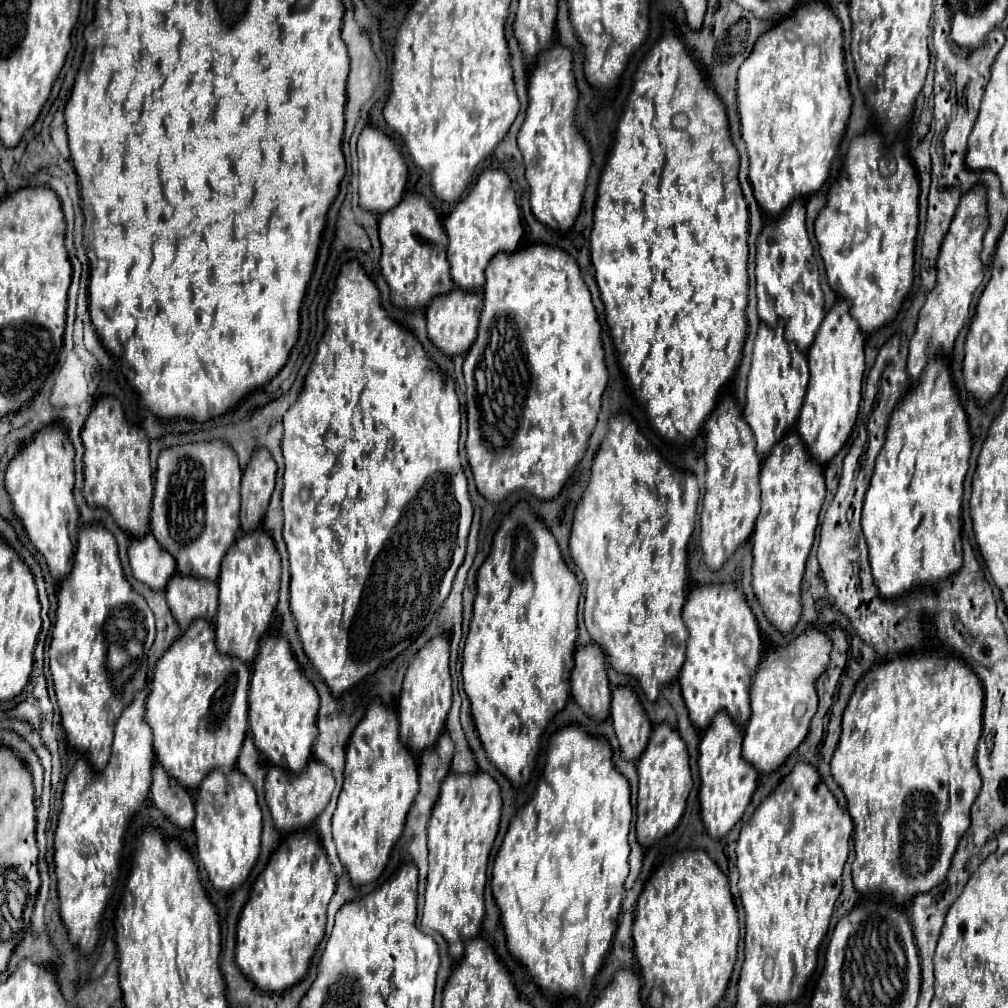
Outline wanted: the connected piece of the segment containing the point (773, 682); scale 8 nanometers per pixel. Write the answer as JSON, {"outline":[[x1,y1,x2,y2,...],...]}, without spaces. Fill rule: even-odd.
{"outline":[[809,628,787,648,771,648,763,654,751,682,751,720,745,728,743,758,761,774,775,772,803,742,817,710,815,682,829,664,831,640]]}

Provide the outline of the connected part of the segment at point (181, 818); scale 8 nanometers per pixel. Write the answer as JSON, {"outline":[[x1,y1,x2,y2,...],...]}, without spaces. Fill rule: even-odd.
{"outline":[[155,764,153,768,153,804,163,812,163,816,181,830,191,830,193,826,193,796,185,788,171,788,171,778,165,770]]}

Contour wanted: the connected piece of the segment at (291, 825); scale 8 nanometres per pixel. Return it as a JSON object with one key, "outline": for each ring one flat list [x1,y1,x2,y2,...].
{"outline":[[315,758,301,774,295,774,295,776,283,776,281,768,269,766,269,774,265,778,265,798,271,810,275,828,283,834,295,832,297,828,307,828,317,818,317,814,321,814,321,810,325,810,325,806,329,804,333,786,335,786,335,780,329,774,329,768,317,762]]}

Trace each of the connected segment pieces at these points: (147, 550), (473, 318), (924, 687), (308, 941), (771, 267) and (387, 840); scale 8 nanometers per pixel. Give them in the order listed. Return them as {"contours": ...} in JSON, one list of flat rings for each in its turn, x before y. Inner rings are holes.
{"contours":[[[151,532,141,540,131,540,129,562,133,568,133,576,139,582,147,584,151,590,165,590,167,582,175,574,175,558,159,546]],[[455,288,453,294,445,294,445,298,435,298,429,304,427,314,427,332,429,340,439,348,441,354,453,358,457,354,467,354,471,344,477,338,477,328,479,328,479,316,483,310,483,294,479,292,467,292,461,288]],[[929,652,903,656,903,658,897,658,891,662,873,666,857,682,853,696,849,700,849,706,845,708,845,714,843,714,843,732,841,732,837,750,833,752,833,758,831,758,831,774,847,798,847,810,849,810,849,814,853,818,853,826,855,826,855,836,853,836,855,860,851,864,851,870,853,870,855,890,861,896,865,896,869,892,877,892,881,896,891,896,897,904,907,904,917,894,927,892,945,880,947,870,951,866,951,858,955,854,955,848,971,824,969,822,971,804,975,802,975,798,981,790,981,776,979,776,977,762,975,762,977,742,981,736,981,722,983,722,983,684,969,670,969,666,965,666,965,662,961,662,959,658,931,656]],[[301,830,297,834,287,834,273,858,269,860,265,872,253,884,251,896,239,916,237,924,237,948,235,962,239,970,265,992,285,992,295,986,307,972,309,962,315,954,315,948,323,940,325,934,325,918,327,904,335,892,335,874,325,858,325,850,319,844,317,836,309,830]],[[793,202,781,218,769,222,757,240,757,312,763,324,785,322,785,338,797,344,801,352,809,350,825,318,823,292,819,286,819,268,805,228,805,204]],[[371,702,367,706,363,720,357,724,353,738,349,740,345,756,347,756,345,758,345,782,343,782,337,810,333,814,333,842,337,846,341,864,347,868,351,882,355,886,363,886,381,876,383,868,387,866,391,848,399,840,405,828,407,812,417,794,417,760,409,750,405,750,405,746,401,746,401,740,397,736,395,712,385,708,381,702]]]}

